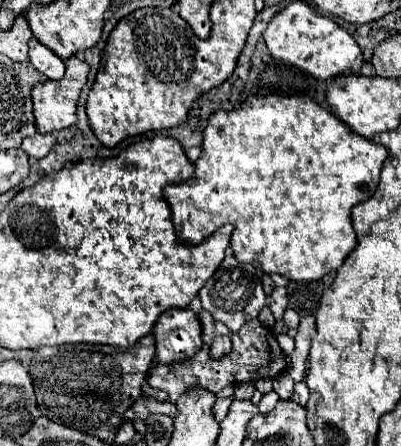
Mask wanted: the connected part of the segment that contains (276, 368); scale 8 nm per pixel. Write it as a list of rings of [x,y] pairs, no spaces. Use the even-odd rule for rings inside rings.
[[[201,311],[199,319],[201,319],[201,325],[203,325],[203,347],[201,347],[201,351],[197,351],[191,359],[185,359],[183,363],[153,367],[151,375],[147,379],[147,383],[153,389],[165,391],[169,395],[169,401],[175,403],[179,399],[179,395],[193,385],[199,385],[199,387],[205,387],[205,389],[217,393],[225,385],[235,385],[235,383],[241,383],[241,381],[257,381],[257,379],[263,379],[263,377],[277,377],[281,371],[285,371],[287,361],[285,361],[285,355],[275,341],[273,331],[269,327],[263,327],[257,319],[245,323],[237,333],[229,331],[227,325],[215,321],[207,311]],[[219,335],[229,335],[233,347],[223,359],[211,359],[209,349],[211,349],[213,339],[219,337]]]

